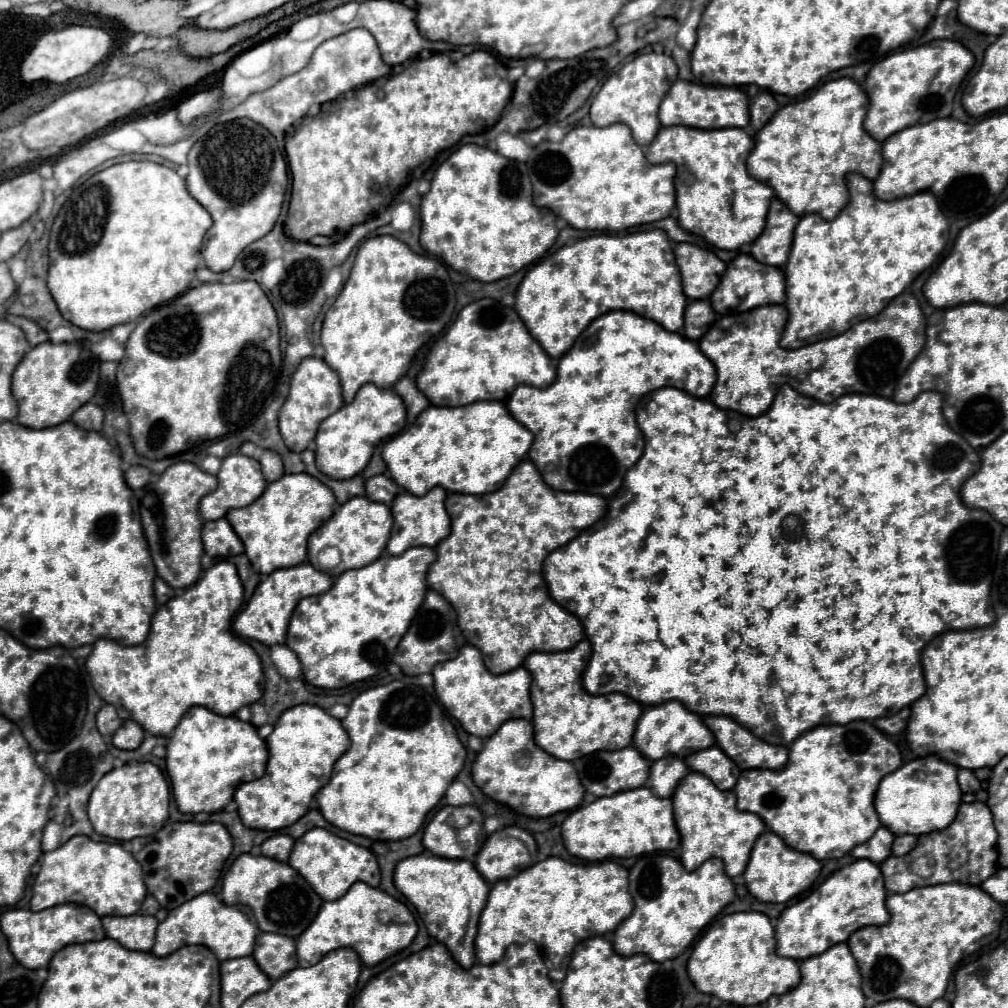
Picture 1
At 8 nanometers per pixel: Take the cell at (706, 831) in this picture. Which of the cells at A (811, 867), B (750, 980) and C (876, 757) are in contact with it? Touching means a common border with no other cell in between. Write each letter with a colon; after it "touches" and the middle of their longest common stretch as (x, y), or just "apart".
A: touches (751, 850)
B: apart
C: touches (748, 811)

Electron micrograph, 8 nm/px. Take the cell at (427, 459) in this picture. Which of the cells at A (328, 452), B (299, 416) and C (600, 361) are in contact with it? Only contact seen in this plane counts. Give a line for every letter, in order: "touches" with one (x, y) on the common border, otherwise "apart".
A: touches (393, 435)
B: apart
C: touches (521, 424)

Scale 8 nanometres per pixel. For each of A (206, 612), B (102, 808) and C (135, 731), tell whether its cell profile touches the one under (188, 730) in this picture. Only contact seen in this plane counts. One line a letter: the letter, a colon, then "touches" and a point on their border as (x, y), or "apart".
A: touches (205, 708)
B: touches (168, 783)
C: apart

